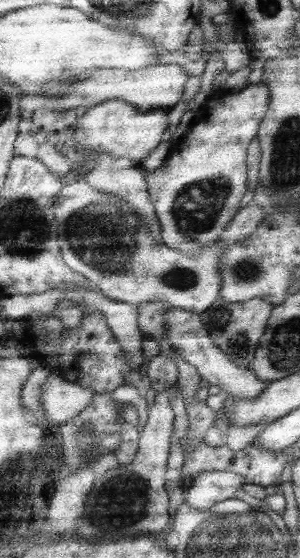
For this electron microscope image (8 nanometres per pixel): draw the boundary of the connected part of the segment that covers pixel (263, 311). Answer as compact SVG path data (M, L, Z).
M216 299L210 305L210 309L206 309L200 315L200 321L202 321L206 333L210 335L210 339L214 341L214 345L220 351L224 351L234 363L238 363L240 367L246 369L248 363L254 359L254 351L266 329L272 309L274 309L274 303L268 303L264 299L250 299L250 301L242 301L242 303L228 303L224 299Z

